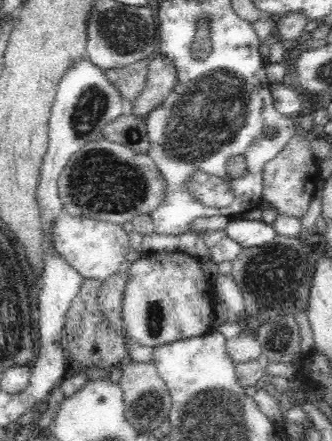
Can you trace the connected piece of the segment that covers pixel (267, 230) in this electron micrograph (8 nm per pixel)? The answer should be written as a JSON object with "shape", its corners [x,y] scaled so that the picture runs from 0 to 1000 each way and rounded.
{"shape":[[[711,497],[690,501],[678,522],[684,537],[717,551],[732,565],[780,560],[834,540],[819,510],[795,501],[753,501],[750,497]]]}

